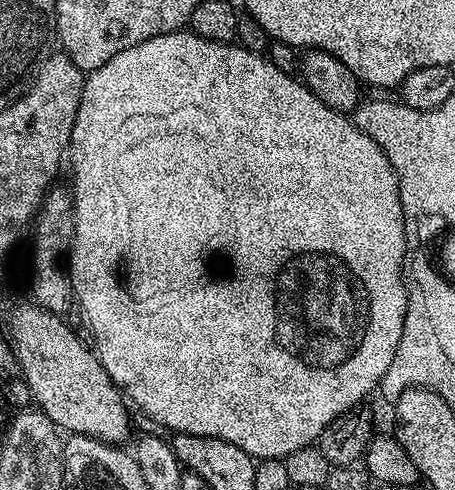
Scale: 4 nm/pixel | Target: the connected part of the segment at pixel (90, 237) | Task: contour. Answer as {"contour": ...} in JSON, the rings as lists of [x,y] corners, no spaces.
{"contour":[[[177,31],[158,35],[154,39],[146,39],[126,51],[118,51],[114,59],[110,59],[102,67],[91,70],[85,76],[82,95],[78,103],[78,115],[74,119],[72,128],[72,140],[70,142],[70,161],[72,157],[72,214],[74,215],[74,235],[72,243],[76,246],[73,254],[73,277],[76,289],[80,292],[80,301],[84,301],[84,308],[88,309],[93,329],[100,343],[99,358],[102,367],[110,375],[112,384],[124,394],[125,398],[133,406],[137,405],[139,412],[150,420],[155,421],[157,426],[172,429],[173,434],[185,433],[186,435],[206,435],[226,439],[226,443],[234,443],[234,447],[242,447],[253,459],[265,461],[266,459],[285,458],[290,451],[298,451],[307,445],[316,445],[319,442],[322,431],[338,419],[347,409],[355,409],[361,404],[360,401],[368,392],[375,390],[380,381],[386,375],[390,363],[394,363],[394,355],[398,351],[398,343],[402,339],[402,327],[406,319],[406,307],[408,306],[408,286],[404,284],[403,277],[403,229],[404,212],[400,202],[400,180],[396,177],[394,167],[390,159],[366,135],[352,122],[351,116],[334,111],[326,107],[311,91],[304,86],[303,80],[295,76],[287,77],[278,66],[248,49],[243,49],[237,43],[225,43],[223,41],[211,41],[205,37],[199,37],[191,31]]]}

